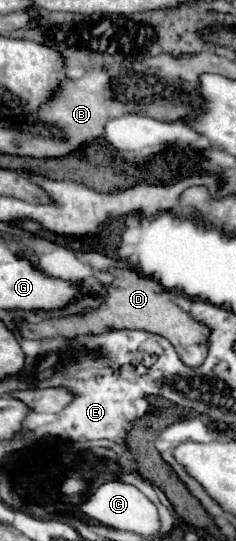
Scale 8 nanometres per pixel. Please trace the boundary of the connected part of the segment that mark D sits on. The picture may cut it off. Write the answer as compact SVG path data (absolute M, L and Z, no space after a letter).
M110 268L112 274L112 284L108 286L104 302L96 310L86 310L82 314L72 314L72 316L60 316L60 318L46 318L38 324L26 322L26 320L16 320L16 328L24 338L30 340L42 340L42 338L74 338L80 334L100 334L106 328L134 328L134 330L146 330L158 336L164 336L170 340L170 344L176 348L180 360L190 366L198 368L206 354L208 354L208 328L202 326L200 322L192 320L188 312L172 304L170 292L164 290L156 280L138 276L138 272L130 268Z

